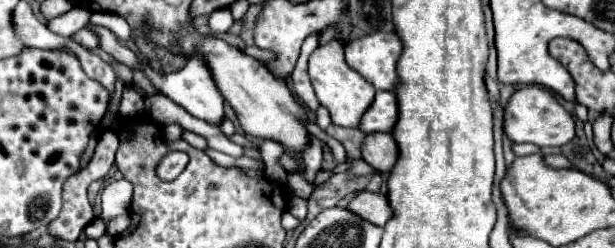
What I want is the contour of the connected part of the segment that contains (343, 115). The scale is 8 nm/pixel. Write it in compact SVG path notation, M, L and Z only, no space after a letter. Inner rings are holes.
M332 39L330 43L314 49L314 53L310 55L310 61L308 61L308 75L310 75L312 87L316 91L320 105L330 111L334 125L356 127L360 123L360 117L366 111L366 107L370 107L370 103L374 101L376 89L368 81L364 81L362 75L358 75L356 71L352 71L346 65L344 43L340 39Z

